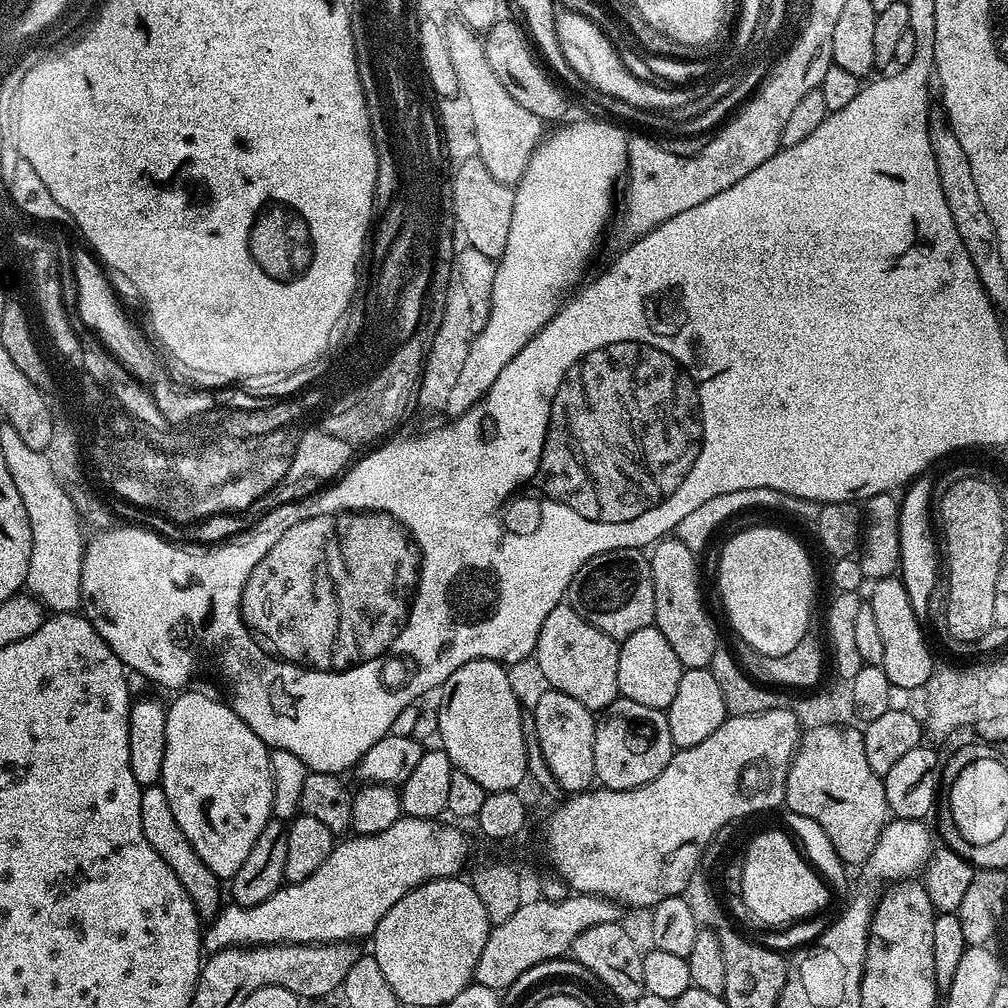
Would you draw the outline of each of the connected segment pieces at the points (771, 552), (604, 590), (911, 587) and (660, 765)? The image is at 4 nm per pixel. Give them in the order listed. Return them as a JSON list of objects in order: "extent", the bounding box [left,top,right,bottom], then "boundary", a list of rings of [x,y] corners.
[{"extent":[716,528,816,656],"boundary":[[[748,528],[745,532],[736,532],[724,544],[724,549],[720,552],[720,565],[716,568],[716,580],[720,583],[720,596],[724,599],[724,608],[728,611],[728,620],[732,623],[732,628],[737,633],[739,639],[745,640],[754,650],[758,650],[767,656],[777,656],[786,654],[789,650],[794,650],[802,638],[809,635],[808,623],[812,620],[812,595],[816,592],[816,580],[812,577],[812,560],[808,557],[808,552],[791,536],[788,532],[783,532],[780,528]]]},{"extent":[566,548,654,642],"boundary":[[[638,548],[599,552],[572,576],[566,593],[567,604],[586,622],[602,630],[602,634],[613,636],[618,642],[634,634],[634,630],[653,627],[654,582],[648,562],[649,557]]]},{"extent":[899,478,938,617],"boundary":[[[917,478],[907,485],[906,491],[902,496],[900,506],[900,567],[899,575],[906,586],[906,594],[910,594],[910,606],[914,606],[914,614],[918,617],[927,617],[927,603],[930,602],[931,592],[938,588],[936,582],[936,552],[938,556],[938,544],[932,541],[932,528],[934,532],[934,520],[928,517],[928,503],[933,503],[934,492],[932,496],[932,484],[925,478]]]},{"extent":[594,698,674,790],"boundary":[[[618,698],[599,717],[594,734],[596,780],[610,790],[630,790],[658,778],[670,762],[674,745],[667,711]]]}]

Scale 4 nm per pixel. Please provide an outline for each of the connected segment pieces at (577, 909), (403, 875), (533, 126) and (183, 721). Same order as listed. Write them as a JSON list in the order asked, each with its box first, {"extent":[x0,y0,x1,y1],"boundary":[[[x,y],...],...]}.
[{"extent":[472,894,622,994],"boundary":[[[569,894],[560,903],[541,898],[534,898],[529,904],[528,901],[521,903],[520,908],[514,910],[514,915],[506,918],[506,922],[491,925],[486,946],[482,946],[482,954],[478,954],[478,966],[474,966],[472,979],[475,983],[486,986],[497,994],[503,993],[505,990],[511,989],[514,981],[522,974],[526,974],[526,970],[539,964],[545,964],[547,960],[560,960],[564,956],[567,957],[574,938],[578,934],[582,934],[582,930],[599,924],[617,923],[621,919],[620,912],[622,912],[621,905],[617,904],[615,900],[607,900],[604,896],[585,896],[583,894]]]},{"extent":[202,815,468,953],"boundary":[[[401,815],[394,826],[382,830],[382,834],[369,836],[349,835],[333,847],[332,853],[306,878],[297,884],[285,883],[266,902],[258,906],[242,906],[225,903],[215,916],[207,921],[202,932],[202,948],[205,953],[221,952],[227,948],[255,946],[257,944],[338,944],[341,942],[360,942],[371,937],[378,922],[410,890],[422,886],[427,880],[447,880],[461,875],[464,863],[468,860],[468,840],[455,823],[440,824],[439,819],[423,820],[413,816]]]},{"extent":[445,21,544,185],"boundary":[[[463,21],[445,25],[445,36],[449,47],[450,62],[457,75],[459,95],[464,96],[467,114],[472,115],[478,156],[488,172],[501,184],[515,185],[529,164],[533,151],[543,139],[544,122],[510,98],[502,82],[495,77],[486,60],[483,39]]]},{"extent":[159,690,273,878],"boundary":[[[192,690],[181,691],[177,695],[181,696],[172,705],[169,703],[166,708],[166,734],[164,735],[166,738],[166,758],[162,762],[159,787],[163,788],[166,794],[166,802],[170,802],[170,810],[174,810],[174,819],[178,821],[178,826],[182,826],[182,834],[186,834],[186,838],[190,838],[190,846],[194,846],[194,850],[198,850],[198,858],[202,858],[202,862],[206,862],[206,866],[210,866],[210,870],[215,876],[230,878],[234,874],[238,874],[238,866],[242,866],[242,862],[246,862],[258,834],[262,834],[262,826],[266,826],[268,821],[273,819],[272,771],[268,757],[270,749],[262,742],[262,738],[258,738],[258,734],[254,734],[254,730],[250,730],[250,726],[246,726],[246,722],[242,722],[242,718],[238,718],[231,703],[224,701],[223,704],[222,701],[215,700],[214,697],[207,696],[204,692],[188,691]]]}]

